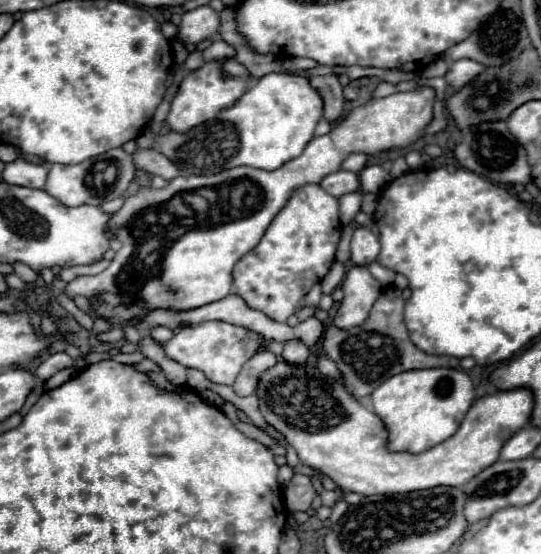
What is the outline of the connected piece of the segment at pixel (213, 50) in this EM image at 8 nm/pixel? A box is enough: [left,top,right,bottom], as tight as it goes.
[202,40,234,60]

